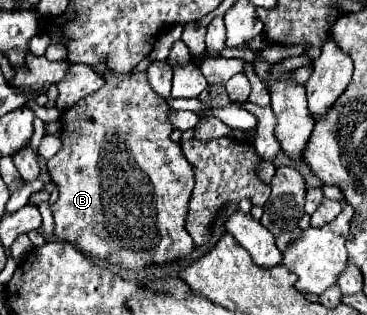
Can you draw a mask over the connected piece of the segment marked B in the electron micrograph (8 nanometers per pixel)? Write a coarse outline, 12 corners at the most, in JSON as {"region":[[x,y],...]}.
{"region":[[147,72],[61,114],[55,236],[129,270],[191,254],[193,170]]}

